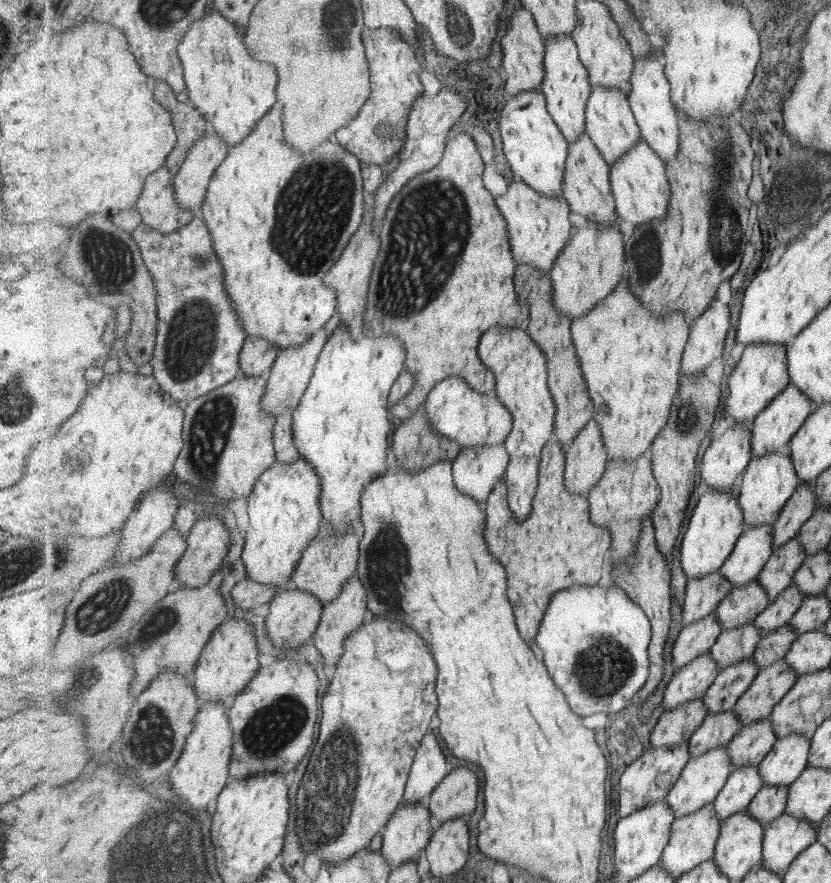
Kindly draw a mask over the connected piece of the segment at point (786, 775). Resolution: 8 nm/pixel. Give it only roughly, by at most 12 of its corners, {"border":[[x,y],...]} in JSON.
{"border":[[779,738],[758,769],[765,785],[791,786],[811,740]]}

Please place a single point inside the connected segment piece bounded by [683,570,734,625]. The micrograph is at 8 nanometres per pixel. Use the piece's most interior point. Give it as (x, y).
(704, 595)

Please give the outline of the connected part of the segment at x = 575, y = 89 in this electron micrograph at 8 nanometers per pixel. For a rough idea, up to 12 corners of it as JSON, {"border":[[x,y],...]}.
{"border":[[570,34],[546,39],[541,90],[570,143],[586,131],[590,71]]}

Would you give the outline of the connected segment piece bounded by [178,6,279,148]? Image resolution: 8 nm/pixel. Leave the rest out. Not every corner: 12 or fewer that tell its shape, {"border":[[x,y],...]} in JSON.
{"border":[[214,6],[178,46],[189,102],[229,148],[277,102]]}

